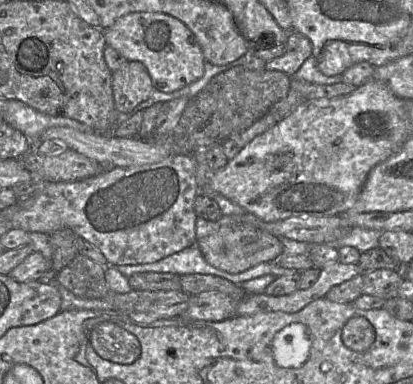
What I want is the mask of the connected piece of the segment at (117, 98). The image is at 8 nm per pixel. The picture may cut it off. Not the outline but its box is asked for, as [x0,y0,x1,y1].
[112,60,154,113]

